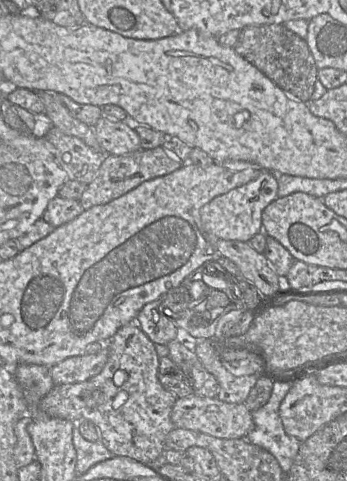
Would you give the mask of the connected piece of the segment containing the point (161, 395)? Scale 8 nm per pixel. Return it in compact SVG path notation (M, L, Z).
M137 323L119 328L106 345L108 359L98 375L83 382L54 386L41 399L38 410L49 417L74 423L87 419L95 424L100 441L114 456L151 463L164 452L166 436L175 428L171 411L177 397L160 383L155 344Z

